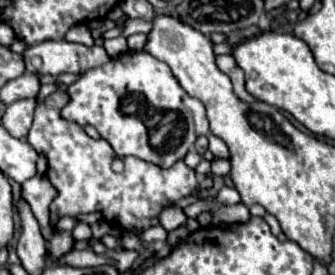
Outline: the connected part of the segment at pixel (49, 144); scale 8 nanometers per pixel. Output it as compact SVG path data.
M61 89L37 105L33 127L27 135L27 141L47 157L47 177L59 191L51 205L53 217L77 217L83 213L101 211L113 225L129 229L151 227L159 223L157 215L173 199L189 197L197 189L197 173L183 161L177 161L171 169L159 169L157 165L147 165L147 161L139 161L137 157L125 157L125 171L115 173L111 169L111 159L115 157L111 145L103 139L91 139L81 125L63 121L59 117L59 105L63 105Z

